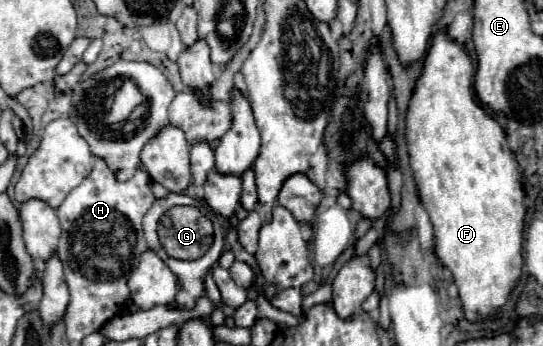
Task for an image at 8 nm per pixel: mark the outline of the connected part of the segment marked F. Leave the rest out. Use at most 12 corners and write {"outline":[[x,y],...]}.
{"outline":[[437,31],[405,137],[465,317],[521,277],[525,191]]}

